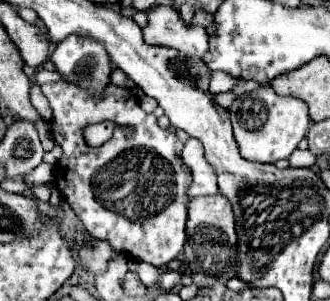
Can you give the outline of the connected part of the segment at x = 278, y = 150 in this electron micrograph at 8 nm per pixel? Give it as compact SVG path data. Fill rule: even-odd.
M269 85L251 93L239 95L229 107L233 135L239 143L239 151L249 161L275 163L277 159L289 159L299 141L307 135L311 119L305 103L295 97L279 97Z

